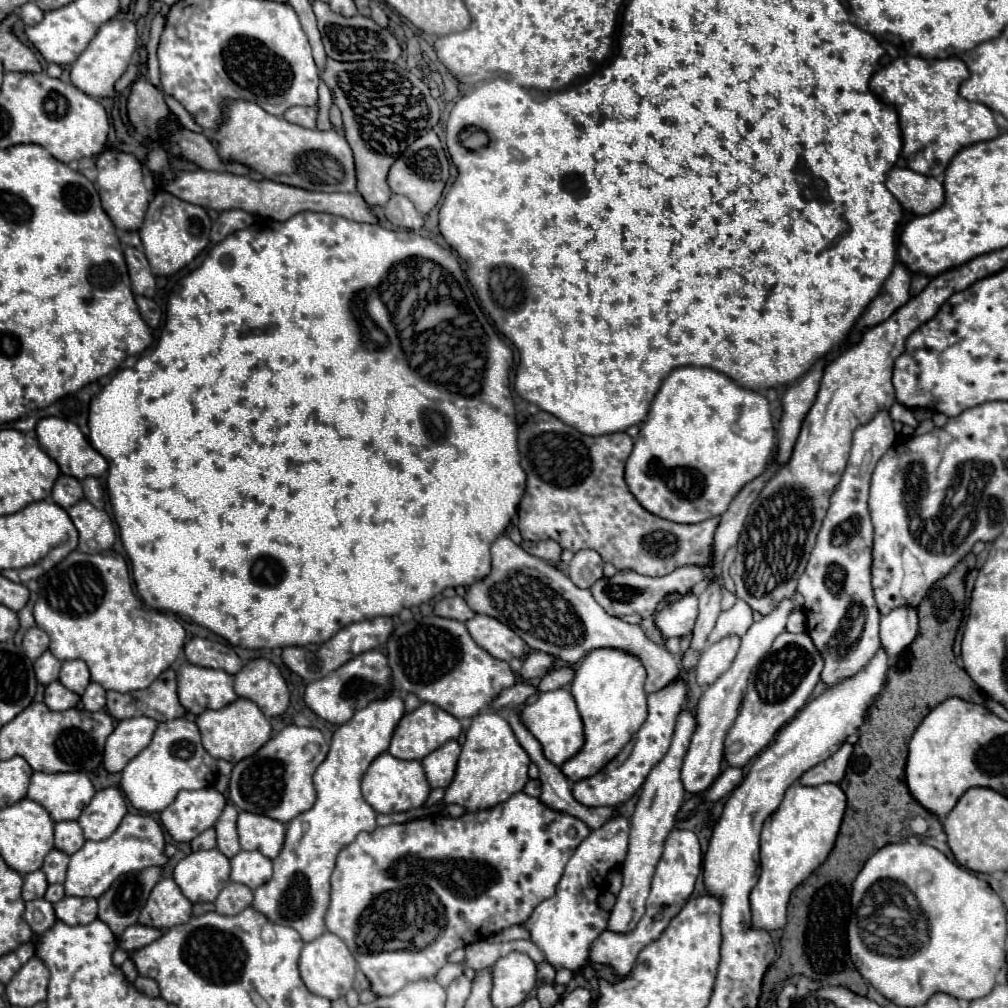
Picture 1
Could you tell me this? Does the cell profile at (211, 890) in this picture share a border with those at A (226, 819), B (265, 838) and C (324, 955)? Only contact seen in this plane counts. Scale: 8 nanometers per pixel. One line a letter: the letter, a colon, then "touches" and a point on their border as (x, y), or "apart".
A: touches (222, 853)
B: apart
C: apart

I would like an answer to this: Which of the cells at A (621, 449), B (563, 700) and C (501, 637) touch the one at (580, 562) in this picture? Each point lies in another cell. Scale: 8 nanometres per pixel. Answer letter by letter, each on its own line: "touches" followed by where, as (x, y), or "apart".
A: touches (593, 550)
B: apart
C: apart

